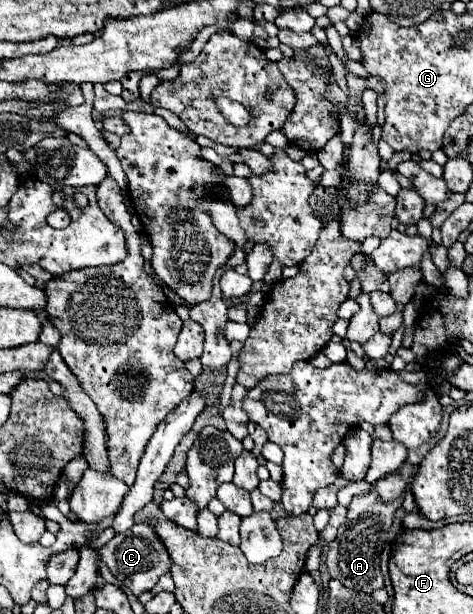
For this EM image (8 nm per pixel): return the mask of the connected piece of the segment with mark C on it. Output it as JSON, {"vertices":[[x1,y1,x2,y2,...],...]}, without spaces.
{"vertices":[[148,522,134,524,132,530,128,530,126,534,116,534,106,546,100,548,100,556,102,556,102,562,110,568,110,572,120,576,120,580,124,580,128,584,128,588,132,590,134,596,150,590,158,582,158,578,162,574,166,574,172,566,172,558,166,550,164,542,156,534,154,526,150,526]]}

